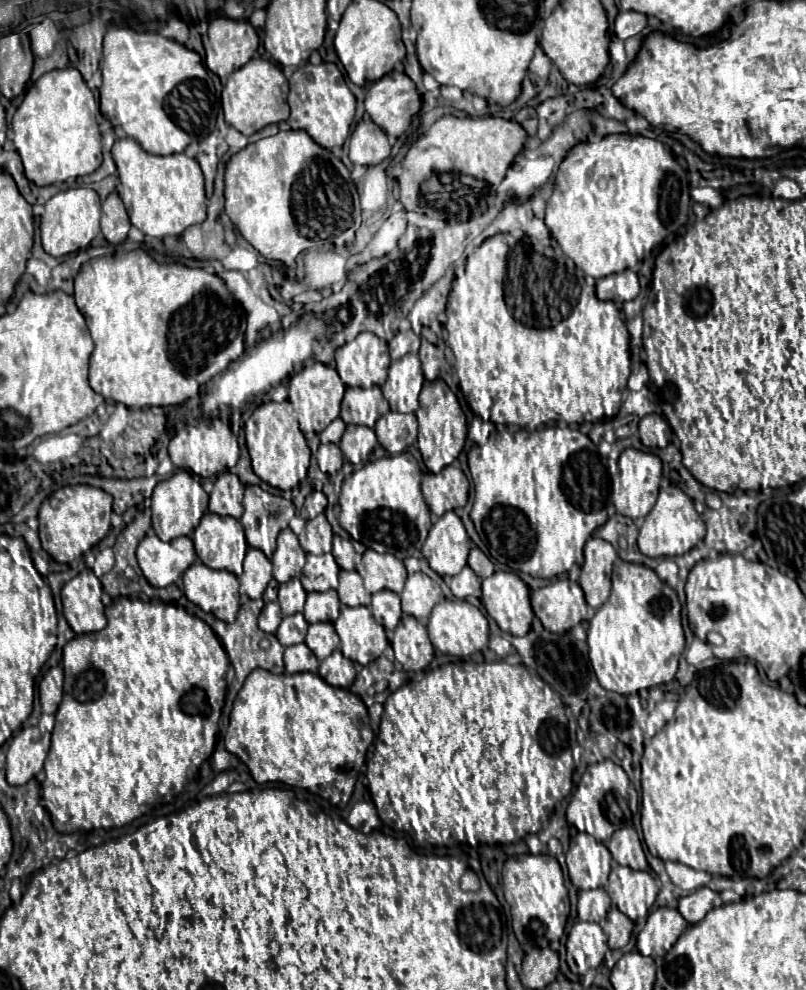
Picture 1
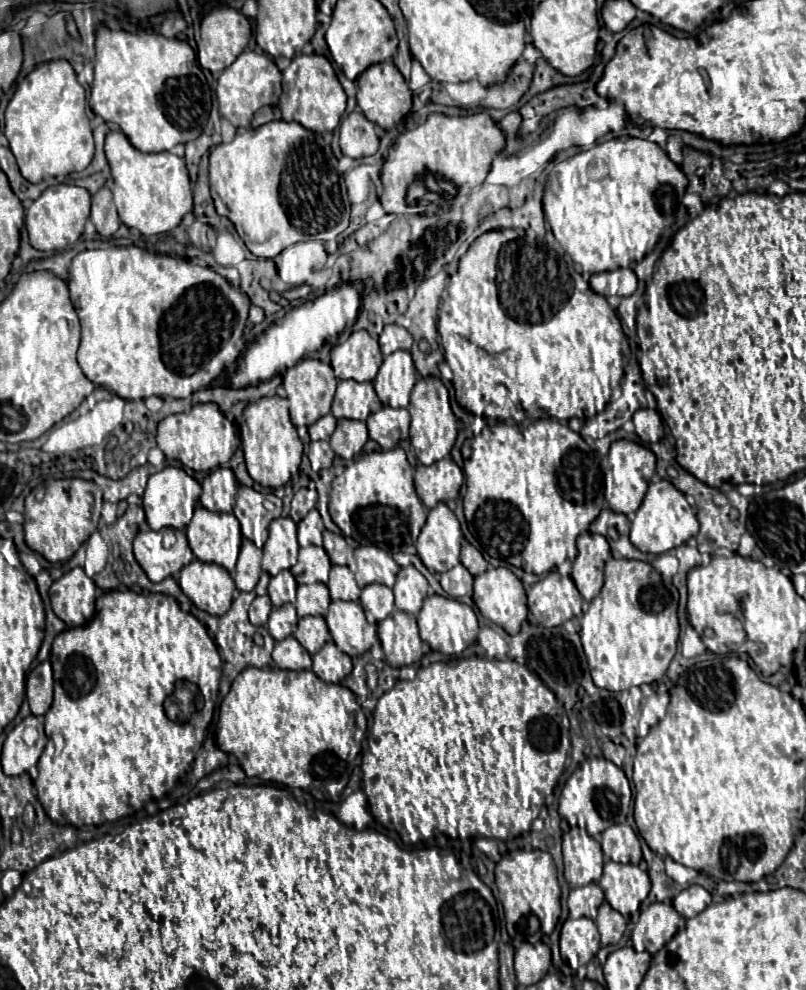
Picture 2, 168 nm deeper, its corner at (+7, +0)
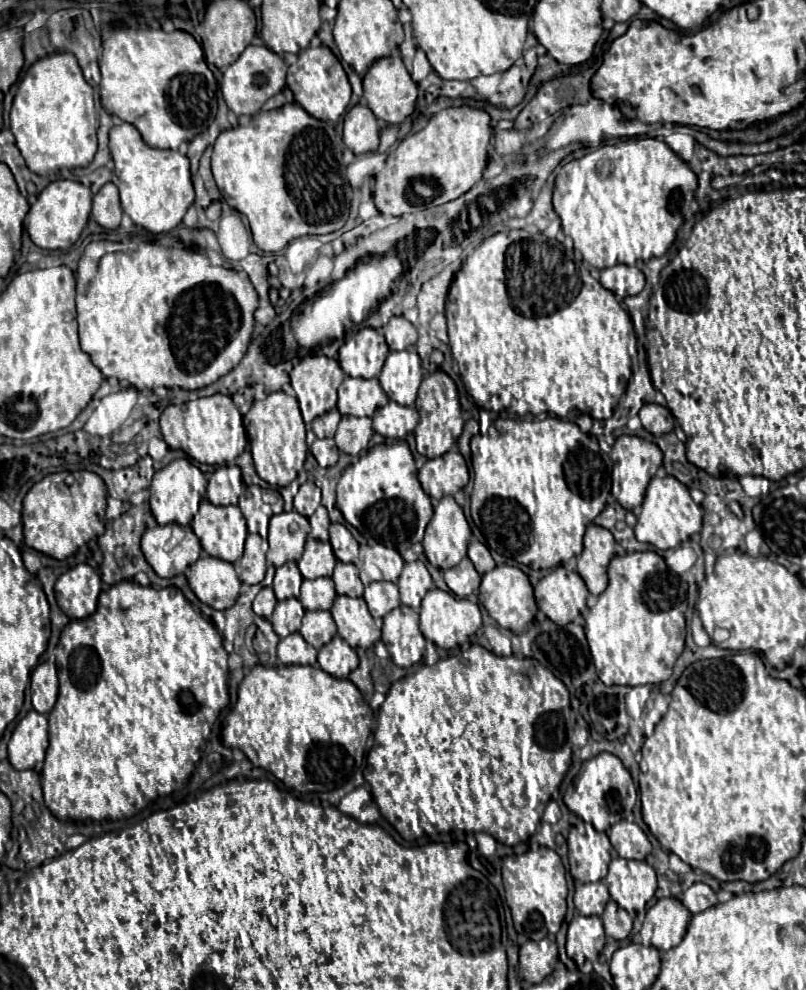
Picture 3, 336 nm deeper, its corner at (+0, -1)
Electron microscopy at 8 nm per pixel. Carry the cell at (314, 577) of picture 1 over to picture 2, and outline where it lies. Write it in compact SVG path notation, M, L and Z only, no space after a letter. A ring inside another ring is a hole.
M308 546L308 548L300 548L298 562L290 570L298 584L316 584L316 582L326 584L330 566L332 564L330 564L324 548Z

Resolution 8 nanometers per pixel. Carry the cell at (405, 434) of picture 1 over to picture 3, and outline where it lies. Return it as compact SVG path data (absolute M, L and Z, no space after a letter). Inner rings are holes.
M389 401L385 407L379 407L373 415L373 429L389 439L403 439L419 423L419 413L415 407L403 407L395 401Z

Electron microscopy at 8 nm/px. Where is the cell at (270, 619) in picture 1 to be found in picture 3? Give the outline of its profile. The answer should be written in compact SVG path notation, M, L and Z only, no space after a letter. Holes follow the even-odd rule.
M263 587L263 589L257 593L255 601L253 601L253 611L255 611L257 615L269 619L271 613L273 613L273 609L275 609L275 605L277 605L277 597L275 597L273 589L271 589L271 587Z

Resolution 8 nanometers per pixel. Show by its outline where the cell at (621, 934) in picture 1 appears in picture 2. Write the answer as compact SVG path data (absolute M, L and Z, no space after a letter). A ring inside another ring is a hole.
M604 902L600 906L598 918L596 918L601 946L618 944L626 930L626 924L626 919L622 914L618 914L616 910L612 910L612 906L608 906L608 902Z

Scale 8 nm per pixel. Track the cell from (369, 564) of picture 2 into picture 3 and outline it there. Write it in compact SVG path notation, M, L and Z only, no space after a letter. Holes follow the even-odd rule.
M361 545L361 559L363 559L363 571L373 581L391 581L397 583L401 569L405 561L401 555L385 545Z

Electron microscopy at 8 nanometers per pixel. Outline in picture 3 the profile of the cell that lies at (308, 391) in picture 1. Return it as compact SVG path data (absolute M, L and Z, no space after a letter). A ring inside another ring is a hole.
M309 355L301 359L289 375L307 425L337 407L337 387L345 379L345 373L335 359Z

